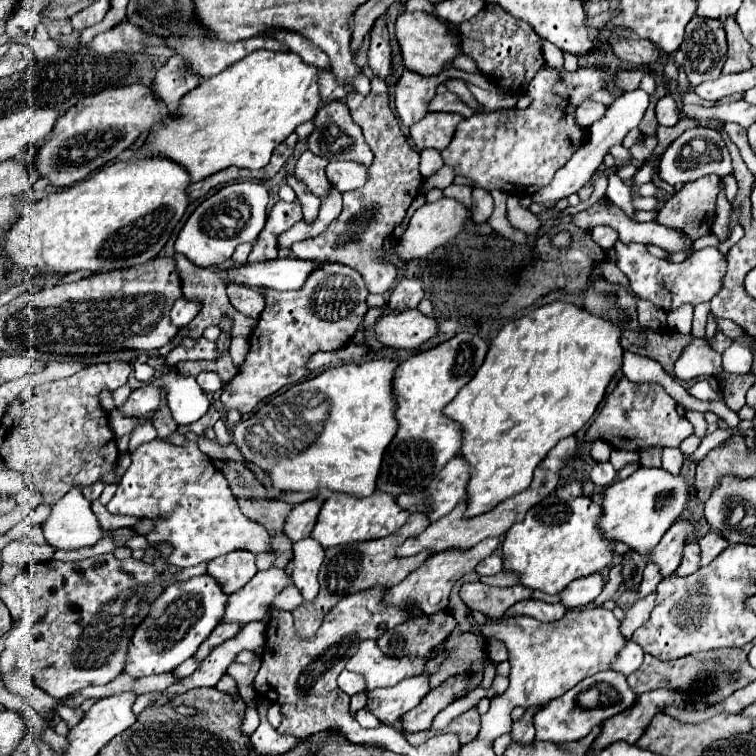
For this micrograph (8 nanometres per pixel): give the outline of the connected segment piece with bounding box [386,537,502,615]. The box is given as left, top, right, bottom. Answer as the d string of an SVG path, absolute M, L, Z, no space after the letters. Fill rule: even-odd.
M500 537L484 539L482 543L478 543L478 545L470 547L470 549L446 549L442 553L432 555L422 567L418 567L416 571L412 571L404 581L400 581L398 585L394 585L390 589L390 593L386 595L386 603L388 605L398 605L398 607L418 605L428 615L432 615L436 611L444 611L448 607L448 601L450 601L450 591L460 581L460 577L464 577L466 573L474 571L476 565L482 559L486 559L488 555L492 555L494 549L500 545L500 541L502 541Z

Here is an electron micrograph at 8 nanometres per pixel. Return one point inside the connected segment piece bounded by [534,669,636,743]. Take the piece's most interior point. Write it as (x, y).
(571, 716)

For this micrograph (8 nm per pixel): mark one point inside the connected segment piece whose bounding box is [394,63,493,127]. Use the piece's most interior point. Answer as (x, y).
(413, 92)

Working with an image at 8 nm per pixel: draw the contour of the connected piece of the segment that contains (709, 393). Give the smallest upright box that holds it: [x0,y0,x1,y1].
[688,379,724,401]

